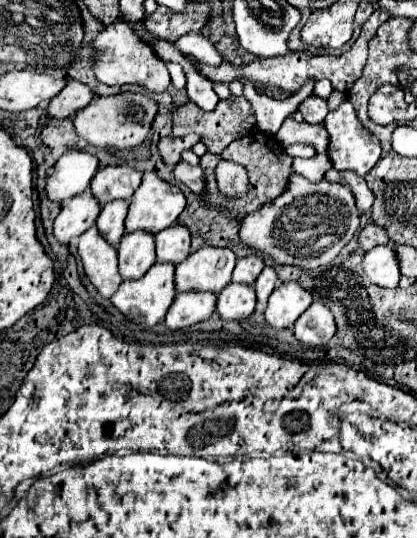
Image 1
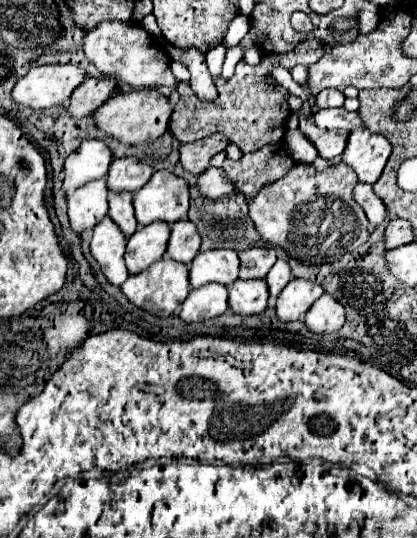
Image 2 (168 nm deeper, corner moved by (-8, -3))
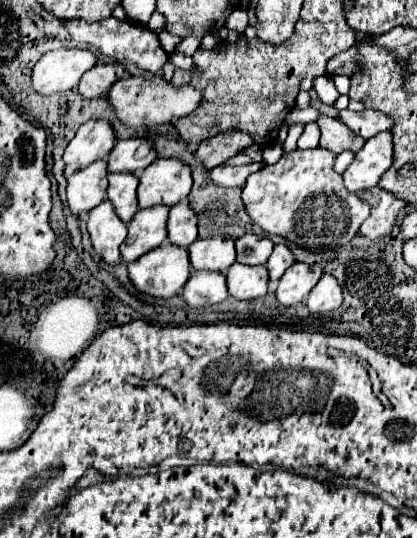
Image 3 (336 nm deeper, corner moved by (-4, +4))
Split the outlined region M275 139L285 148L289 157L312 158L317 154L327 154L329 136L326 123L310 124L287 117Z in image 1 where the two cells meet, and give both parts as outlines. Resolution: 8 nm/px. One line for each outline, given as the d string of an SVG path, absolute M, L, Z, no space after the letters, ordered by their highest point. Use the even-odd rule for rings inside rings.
M287 117L282 123L275 139L284 148L295 144L310 144L316 149L317 154L327 154L329 136L326 123L310 124L298 122L293 117Z
M295 144L285 148L289 157L293 158L312 158L317 155L317 151L310 144Z

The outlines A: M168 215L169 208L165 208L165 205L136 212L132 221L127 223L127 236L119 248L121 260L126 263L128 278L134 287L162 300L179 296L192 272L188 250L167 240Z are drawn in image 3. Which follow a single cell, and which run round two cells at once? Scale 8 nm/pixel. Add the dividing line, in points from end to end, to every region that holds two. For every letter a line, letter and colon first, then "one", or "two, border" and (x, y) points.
A: two, border (166, 240), (146, 252), (126, 264)

